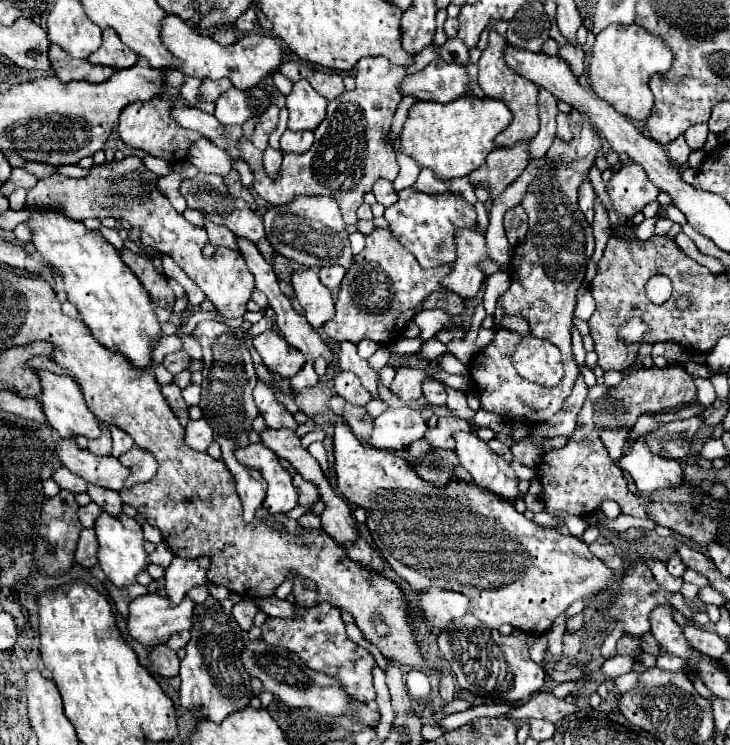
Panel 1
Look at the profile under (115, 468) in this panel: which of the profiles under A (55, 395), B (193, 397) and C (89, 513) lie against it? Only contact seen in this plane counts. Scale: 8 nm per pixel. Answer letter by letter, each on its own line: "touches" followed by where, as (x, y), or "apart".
A: touches (68, 437)
B: apart
C: apart

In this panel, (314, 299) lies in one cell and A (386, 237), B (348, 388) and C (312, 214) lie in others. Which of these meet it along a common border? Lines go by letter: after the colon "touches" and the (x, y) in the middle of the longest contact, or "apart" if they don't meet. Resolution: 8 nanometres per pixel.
A: touches (333, 314)
B: apart
C: touches (311, 267)

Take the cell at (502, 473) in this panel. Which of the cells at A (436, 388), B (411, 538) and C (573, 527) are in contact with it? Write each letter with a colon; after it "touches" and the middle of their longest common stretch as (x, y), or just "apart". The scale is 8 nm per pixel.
A: apart
B: touches (492, 491)
C: apart

